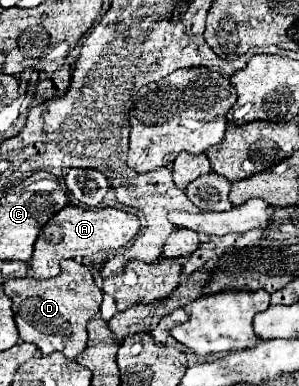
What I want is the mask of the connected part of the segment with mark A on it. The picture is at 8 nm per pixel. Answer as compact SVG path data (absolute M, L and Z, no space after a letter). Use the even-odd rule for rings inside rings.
M66 205L56 217L52 217L40 231L36 245L34 245L34 255L30 261L30 271L34 279L48 279L56 277L60 267L60 259L74 259L74 257L88 257L100 251L112 251L112 249L122 249L130 243L130 239L138 233L140 221L136 215L114 209L114 207L104 207L104 209L82 209L76 205Z

